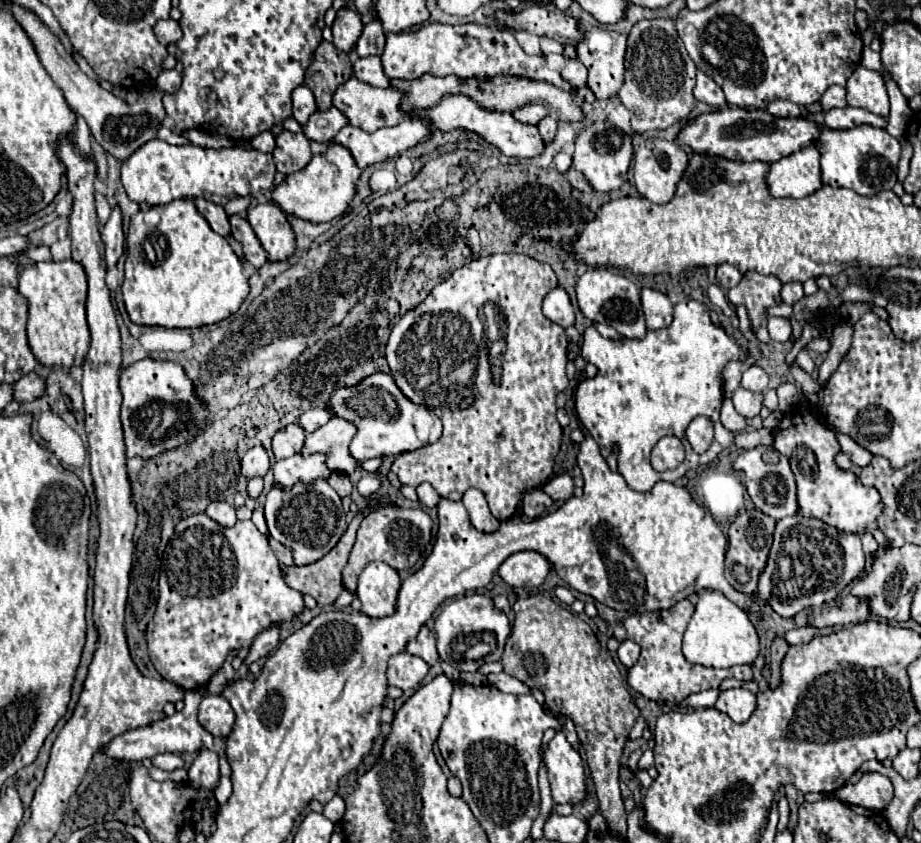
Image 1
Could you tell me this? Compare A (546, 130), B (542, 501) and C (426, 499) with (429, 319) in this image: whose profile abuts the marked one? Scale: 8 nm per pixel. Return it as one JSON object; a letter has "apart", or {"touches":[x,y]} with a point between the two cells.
{"A":"apart","B":{"touches":[525,493]},"C":{"touches":[432,487]}}

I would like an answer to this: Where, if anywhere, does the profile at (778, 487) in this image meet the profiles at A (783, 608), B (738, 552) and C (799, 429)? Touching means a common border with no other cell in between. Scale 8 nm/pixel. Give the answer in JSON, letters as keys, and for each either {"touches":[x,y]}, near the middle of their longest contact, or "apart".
{"A":{"touches":[786,516]},"B":{"touches":[765,513]},"C":{"touches":[792,473]}}

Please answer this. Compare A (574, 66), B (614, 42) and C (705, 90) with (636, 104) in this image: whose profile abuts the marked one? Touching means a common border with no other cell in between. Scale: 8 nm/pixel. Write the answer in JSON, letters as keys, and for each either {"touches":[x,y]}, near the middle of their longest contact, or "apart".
{"A":"apart","B":{"touches":[625,65]},"C":{"touches":[694,86]}}

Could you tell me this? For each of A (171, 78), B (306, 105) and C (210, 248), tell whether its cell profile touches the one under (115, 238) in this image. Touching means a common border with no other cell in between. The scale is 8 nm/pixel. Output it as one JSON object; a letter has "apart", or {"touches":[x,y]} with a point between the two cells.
{"A":"apart","B":"apart","C":{"touches":[124,243]}}

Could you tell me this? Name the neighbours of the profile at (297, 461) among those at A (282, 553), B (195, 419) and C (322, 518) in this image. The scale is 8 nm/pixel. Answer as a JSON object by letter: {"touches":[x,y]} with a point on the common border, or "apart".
{"A":"apart","B":"apart","C":{"touches":[297,482]}}

